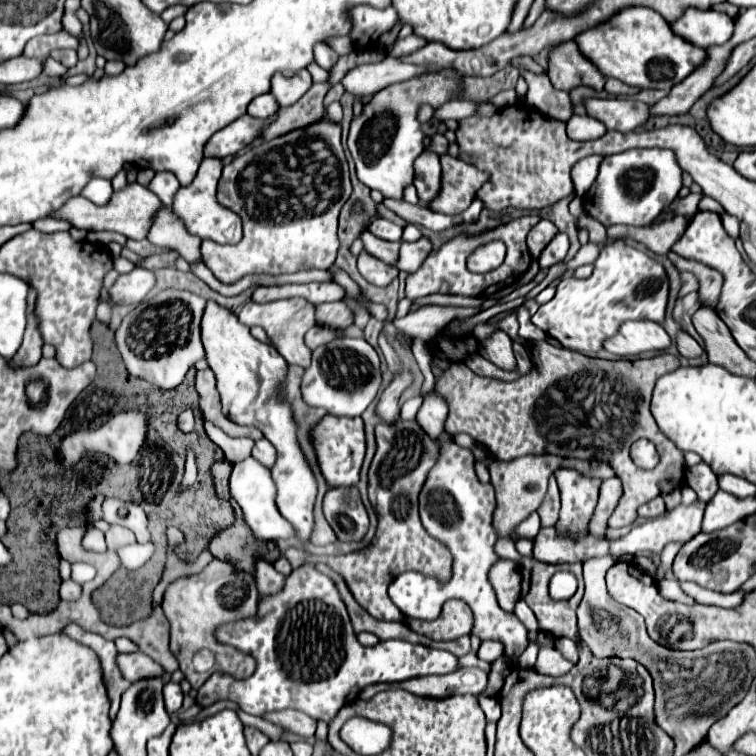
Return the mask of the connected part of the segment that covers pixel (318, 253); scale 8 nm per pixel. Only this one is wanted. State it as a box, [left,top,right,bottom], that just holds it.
[200,119,352,285]

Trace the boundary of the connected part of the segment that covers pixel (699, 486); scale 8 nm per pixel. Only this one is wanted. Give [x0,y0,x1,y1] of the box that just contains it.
[686,462,718,503]

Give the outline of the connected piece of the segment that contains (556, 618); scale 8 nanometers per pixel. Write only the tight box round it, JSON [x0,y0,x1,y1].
[496,537,584,641]

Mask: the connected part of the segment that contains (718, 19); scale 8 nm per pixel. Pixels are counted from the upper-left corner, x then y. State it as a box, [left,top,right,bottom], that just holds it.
[670,9,734,49]

